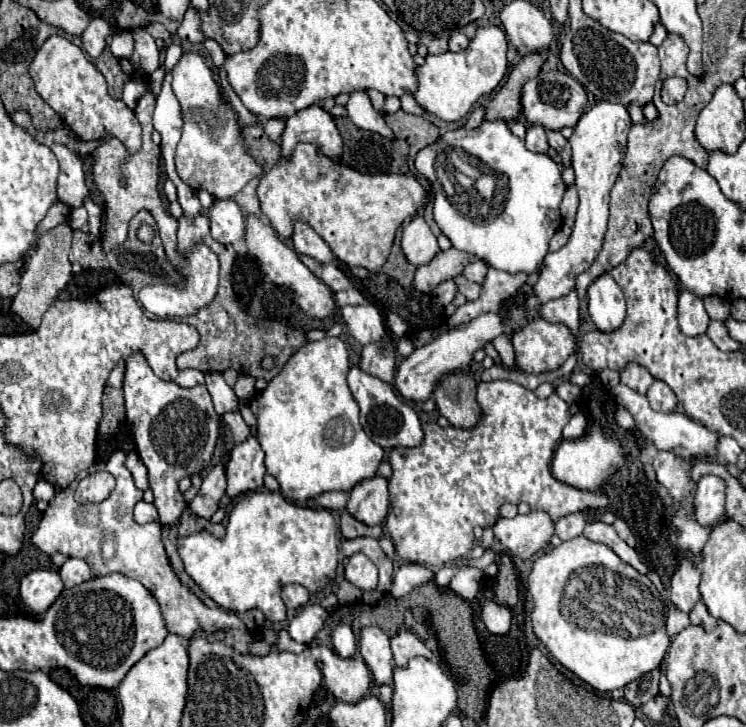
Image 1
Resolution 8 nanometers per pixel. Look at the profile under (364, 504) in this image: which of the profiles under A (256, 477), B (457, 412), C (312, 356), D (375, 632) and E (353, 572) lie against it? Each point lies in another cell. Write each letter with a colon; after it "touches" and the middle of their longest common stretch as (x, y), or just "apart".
A: apart
B: apart
C: touches (362, 479)
D: apart
E: apart

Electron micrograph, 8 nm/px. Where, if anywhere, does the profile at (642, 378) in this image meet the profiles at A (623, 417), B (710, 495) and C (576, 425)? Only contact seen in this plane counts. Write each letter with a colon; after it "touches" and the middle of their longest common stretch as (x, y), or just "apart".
A: apart
B: apart
C: apart

